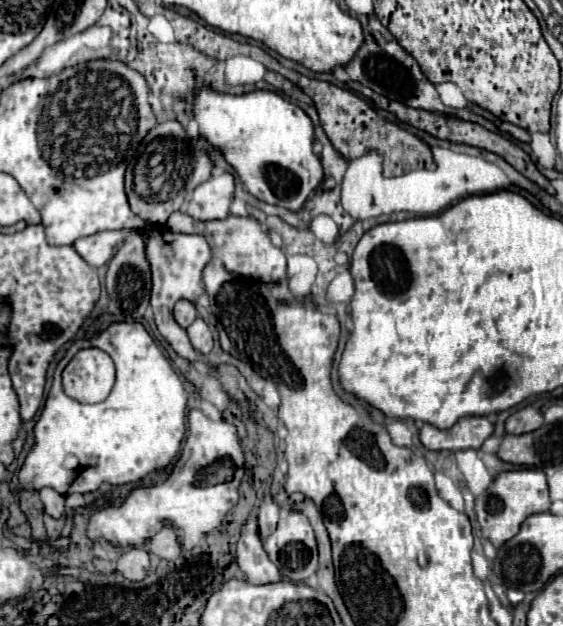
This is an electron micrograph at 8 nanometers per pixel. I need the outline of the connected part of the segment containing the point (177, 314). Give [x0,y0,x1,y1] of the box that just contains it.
[174,300,198,328]

